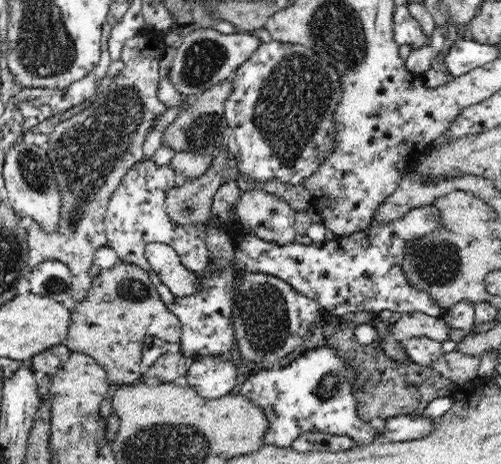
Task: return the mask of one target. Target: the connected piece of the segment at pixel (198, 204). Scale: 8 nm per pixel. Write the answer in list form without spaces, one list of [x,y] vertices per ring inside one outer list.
[[[222,145],[203,177],[165,192],[164,209],[175,224],[204,224],[213,217],[210,209],[215,192],[224,183],[227,153],[228,147]]]

